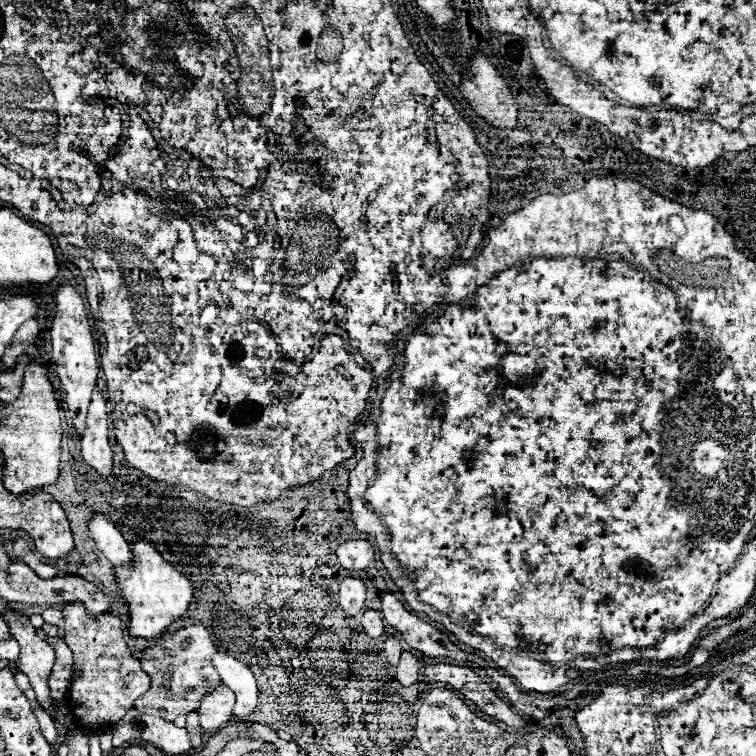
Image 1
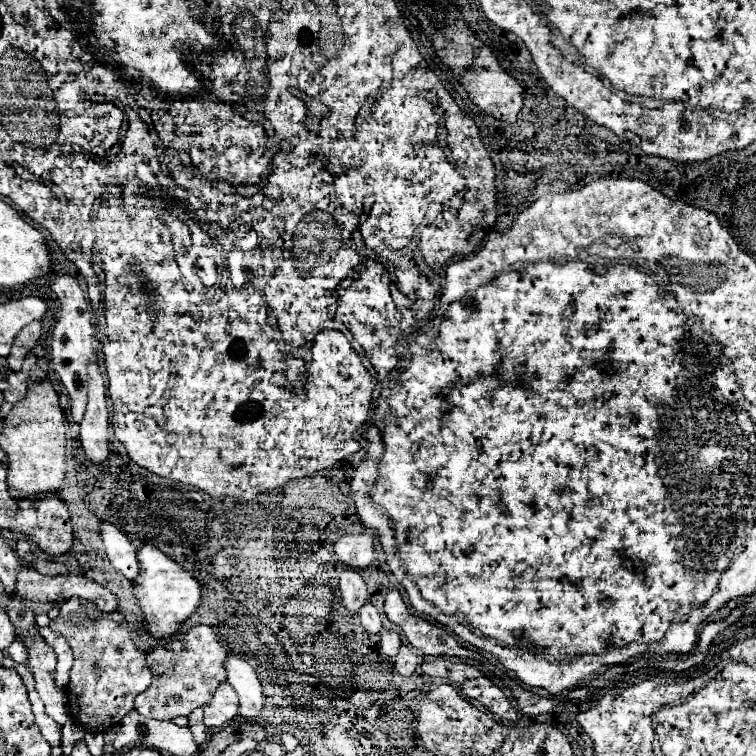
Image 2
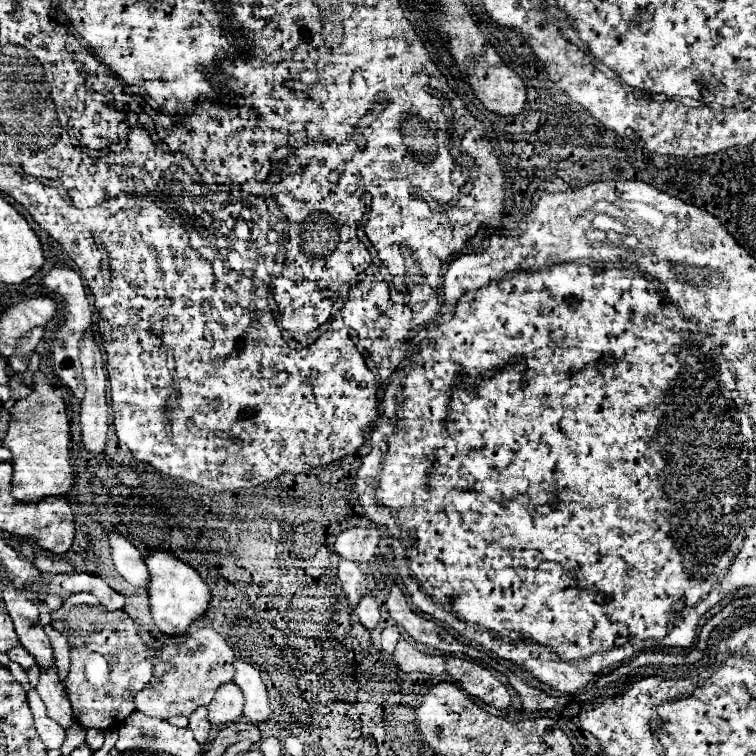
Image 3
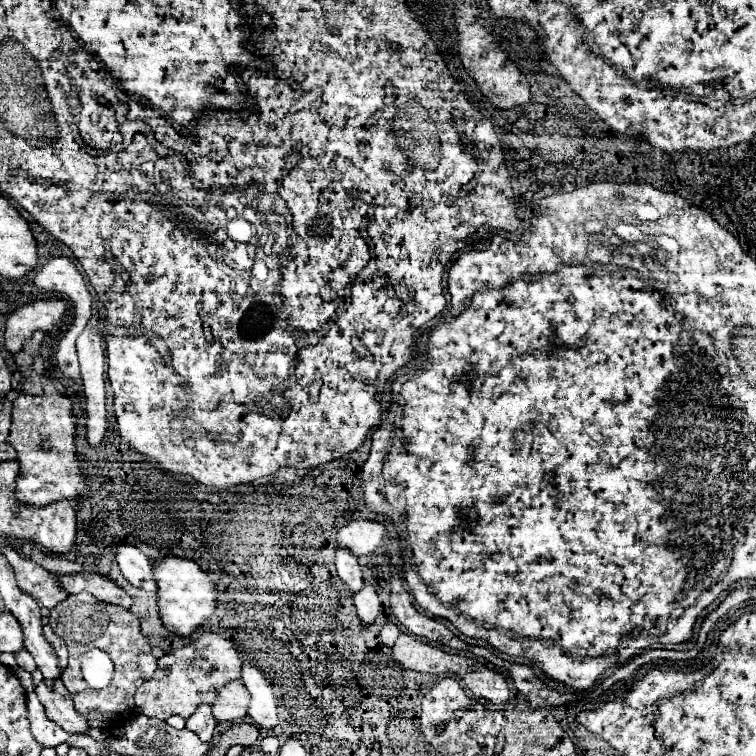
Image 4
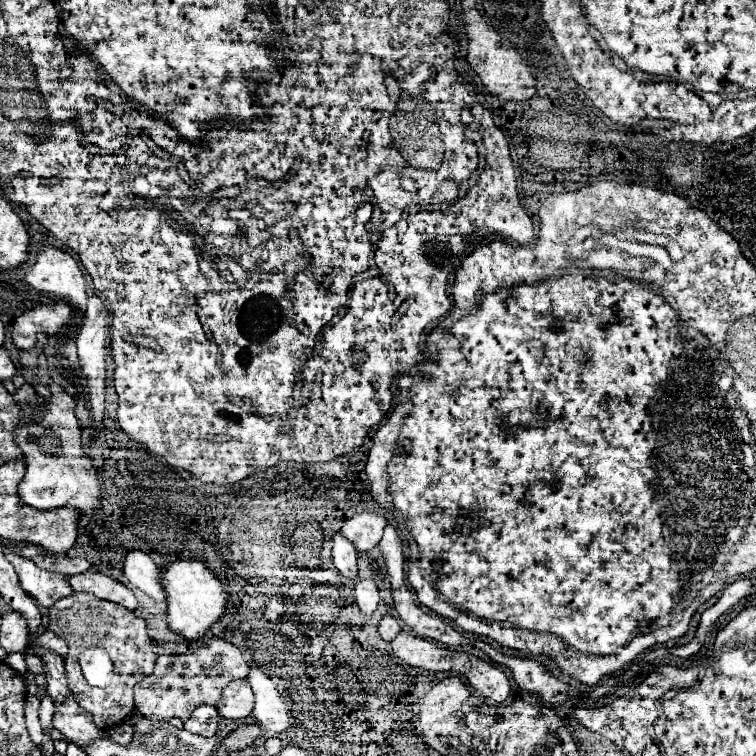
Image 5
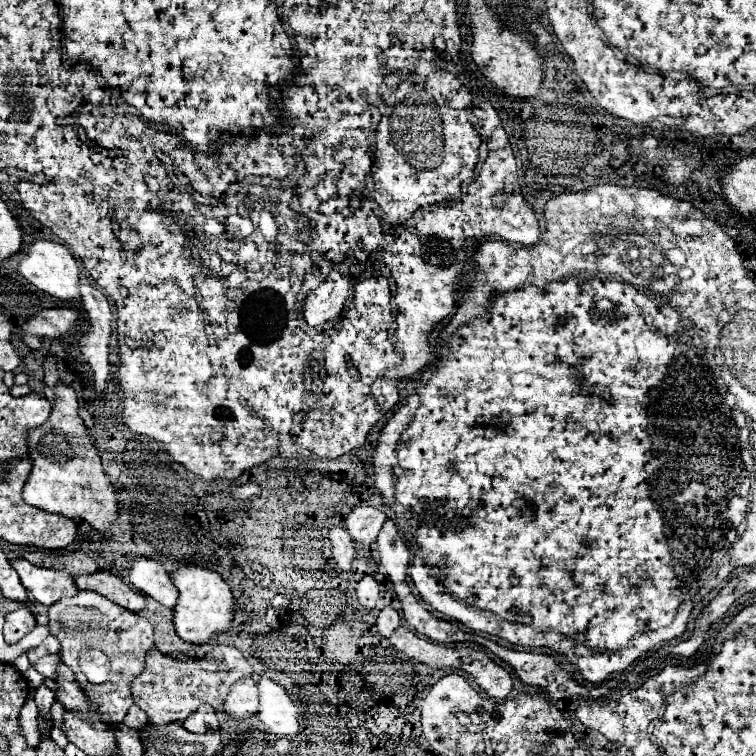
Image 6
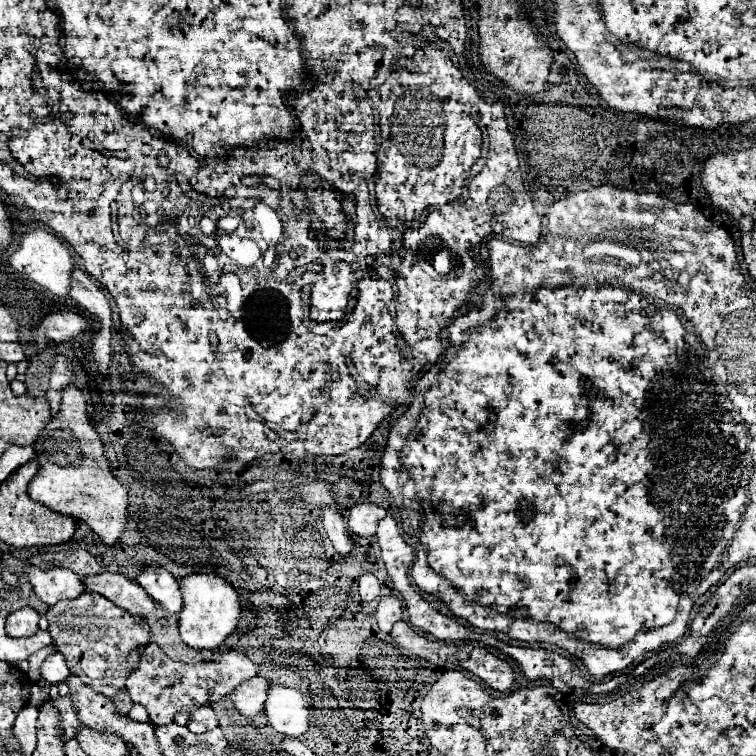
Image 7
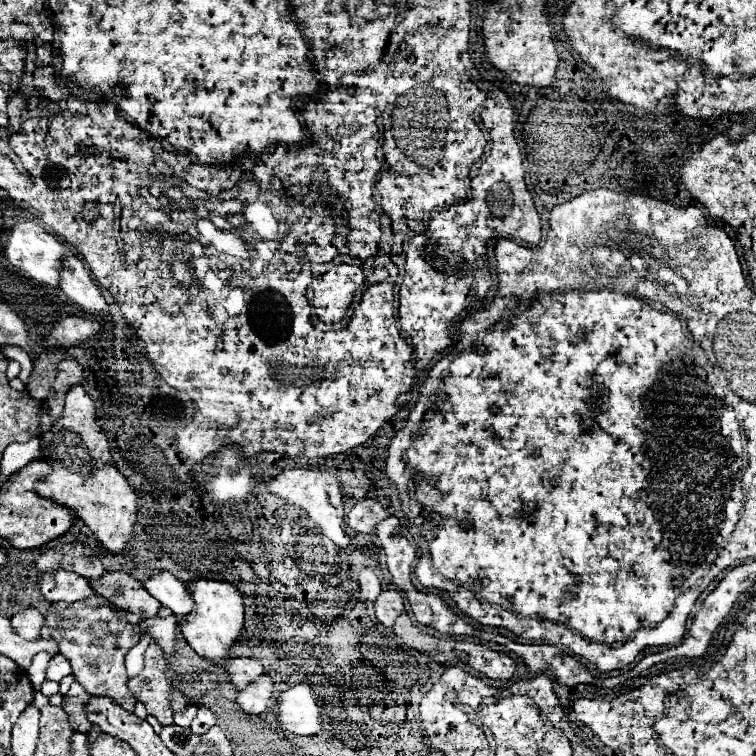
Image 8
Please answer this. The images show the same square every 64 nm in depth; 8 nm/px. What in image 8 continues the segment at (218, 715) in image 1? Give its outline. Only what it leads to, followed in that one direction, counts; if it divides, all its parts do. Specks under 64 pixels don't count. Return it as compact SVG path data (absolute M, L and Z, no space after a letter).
M264 674L256 678L248 688L238 692L238 704L246 714L264 714L274 698L274 678L270 674Z

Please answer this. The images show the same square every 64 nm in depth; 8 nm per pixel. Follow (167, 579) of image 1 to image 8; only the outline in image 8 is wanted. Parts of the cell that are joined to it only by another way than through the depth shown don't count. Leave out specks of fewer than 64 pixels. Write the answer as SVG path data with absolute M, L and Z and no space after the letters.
M198 580L196 584L188 584L188 590L194 596L196 608L184 616L182 634L198 656L220 664L230 658L230 650L238 642L238 636L244 628L244 600L232 584L218 580Z

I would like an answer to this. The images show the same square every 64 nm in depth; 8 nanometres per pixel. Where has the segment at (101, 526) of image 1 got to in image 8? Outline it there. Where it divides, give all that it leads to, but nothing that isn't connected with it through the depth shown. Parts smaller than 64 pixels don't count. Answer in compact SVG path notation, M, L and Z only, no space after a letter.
M160 572L152 576L148 582L144 582L144 588L166 608L170 608L174 614L184 616L192 612L194 600L188 592L186 584L176 580L170 572Z

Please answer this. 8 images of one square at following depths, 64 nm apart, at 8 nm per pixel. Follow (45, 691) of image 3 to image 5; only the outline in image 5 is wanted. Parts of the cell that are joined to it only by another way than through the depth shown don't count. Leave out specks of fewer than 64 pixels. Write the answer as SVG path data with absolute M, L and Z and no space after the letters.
M66 700L64 704L56 702L54 712L54 728L64 734L72 744L78 744L80 748L88 746L94 740L108 738L106 730L98 728L88 712L82 710L82 706L76 700Z

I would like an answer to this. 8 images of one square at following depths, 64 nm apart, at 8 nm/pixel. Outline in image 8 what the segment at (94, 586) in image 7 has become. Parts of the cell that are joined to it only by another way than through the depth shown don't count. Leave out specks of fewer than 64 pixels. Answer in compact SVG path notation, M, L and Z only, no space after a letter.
M106 572L98 580L90 580L92 590L98 596L104 596L112 606L132 612L140 618L156 618L160 604L148 594L148 590L126 572Z

